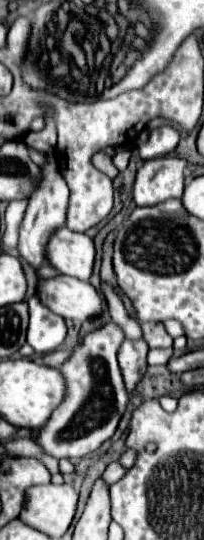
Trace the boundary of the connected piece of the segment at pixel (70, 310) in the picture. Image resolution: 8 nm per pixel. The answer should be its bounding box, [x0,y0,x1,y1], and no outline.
[37,274,103,322]

